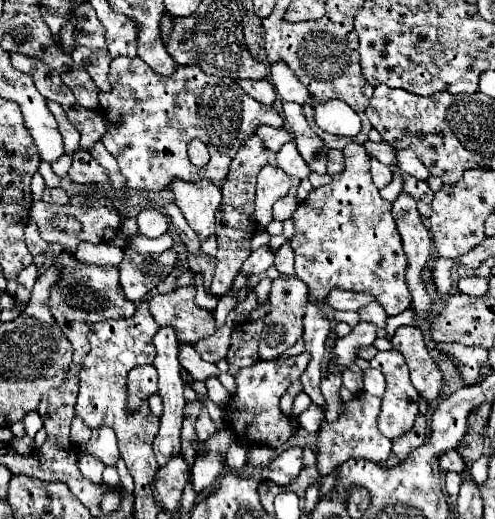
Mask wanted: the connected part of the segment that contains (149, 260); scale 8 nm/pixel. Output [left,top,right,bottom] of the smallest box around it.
[119,249,177,301]

